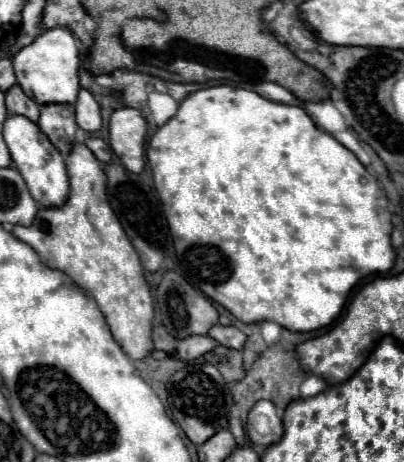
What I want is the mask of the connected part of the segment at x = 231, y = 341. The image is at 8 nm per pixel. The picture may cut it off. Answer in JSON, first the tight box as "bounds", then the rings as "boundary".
{"bounds":[207,325,247,349],"boundary":[[[213,325],[207,335],[213,337],[213,339],[217,339],[219,345],[229,347],[229,349],[241,349],[243,343],[247,341],[247,335],[241,333],[241,331],[239,331],[237,327],[233,327],[233,325],[227,325],[227,327]]]}

